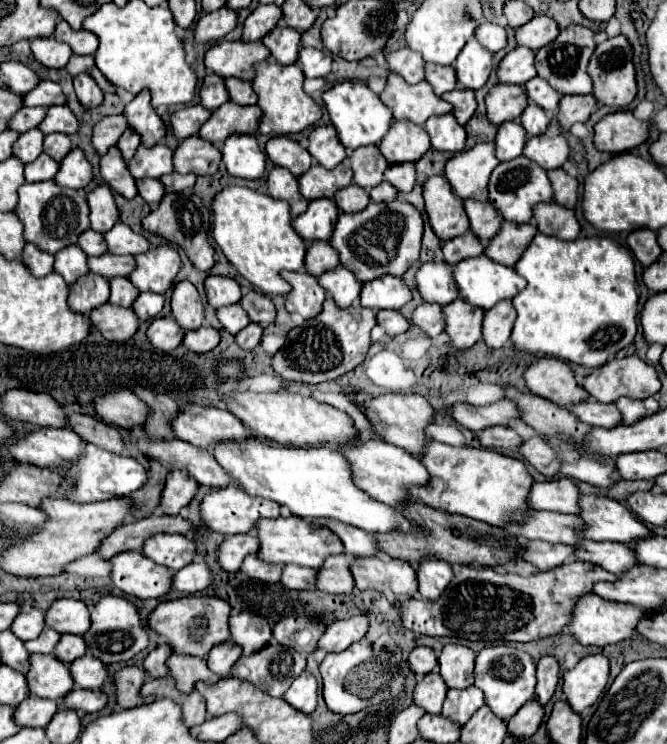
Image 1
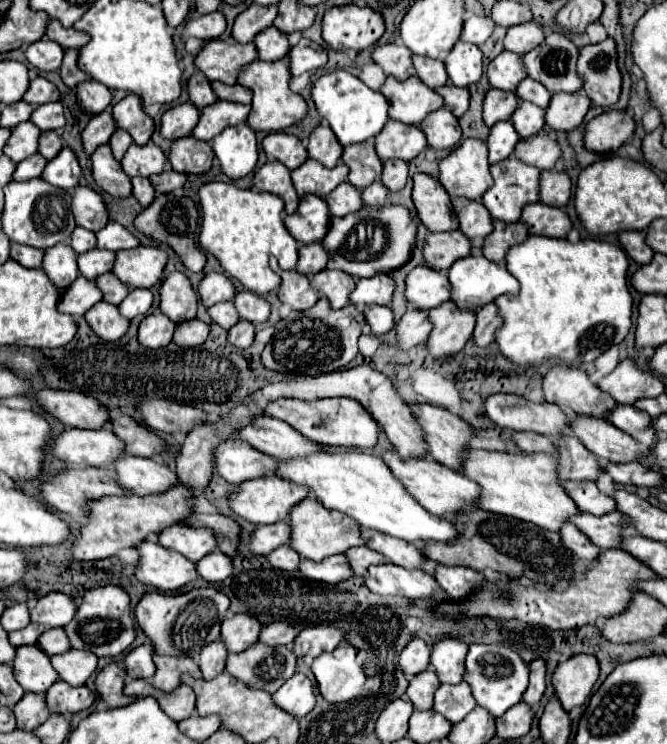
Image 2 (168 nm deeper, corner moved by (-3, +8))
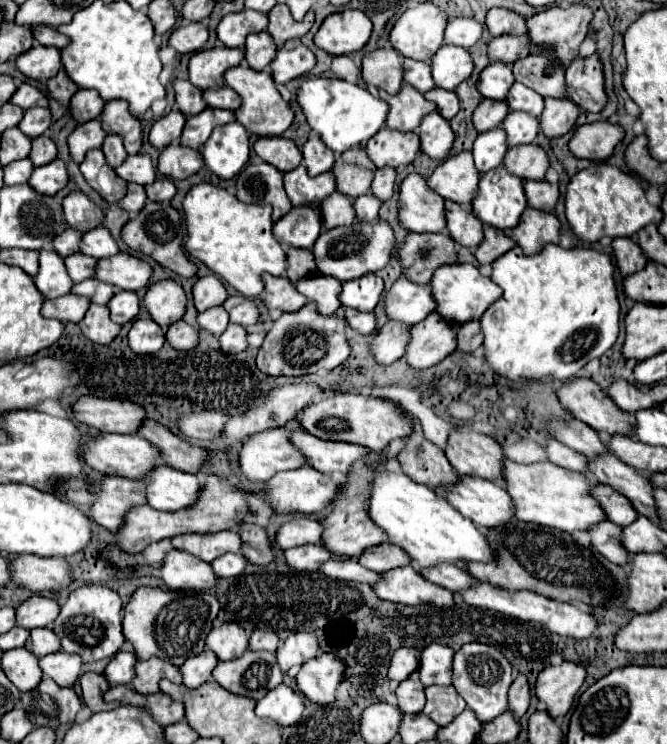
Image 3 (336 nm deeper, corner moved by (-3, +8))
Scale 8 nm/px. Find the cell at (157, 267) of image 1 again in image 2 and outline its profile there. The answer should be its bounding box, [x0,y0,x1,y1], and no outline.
[113,246,167,288]

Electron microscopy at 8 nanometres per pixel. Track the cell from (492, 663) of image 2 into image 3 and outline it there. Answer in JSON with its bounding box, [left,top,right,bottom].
[453,642,513,722]

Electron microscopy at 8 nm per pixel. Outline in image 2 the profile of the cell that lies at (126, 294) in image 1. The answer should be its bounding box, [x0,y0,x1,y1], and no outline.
[93,272,129,306]

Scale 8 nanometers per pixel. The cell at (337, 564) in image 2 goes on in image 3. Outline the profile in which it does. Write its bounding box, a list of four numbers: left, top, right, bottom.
[319,558,379,584]

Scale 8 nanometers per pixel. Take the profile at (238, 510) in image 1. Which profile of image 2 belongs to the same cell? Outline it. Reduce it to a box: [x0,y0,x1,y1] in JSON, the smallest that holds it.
[231,476,307,524]

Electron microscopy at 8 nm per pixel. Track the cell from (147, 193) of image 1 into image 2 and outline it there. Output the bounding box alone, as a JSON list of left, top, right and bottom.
[131,176,155,208]

